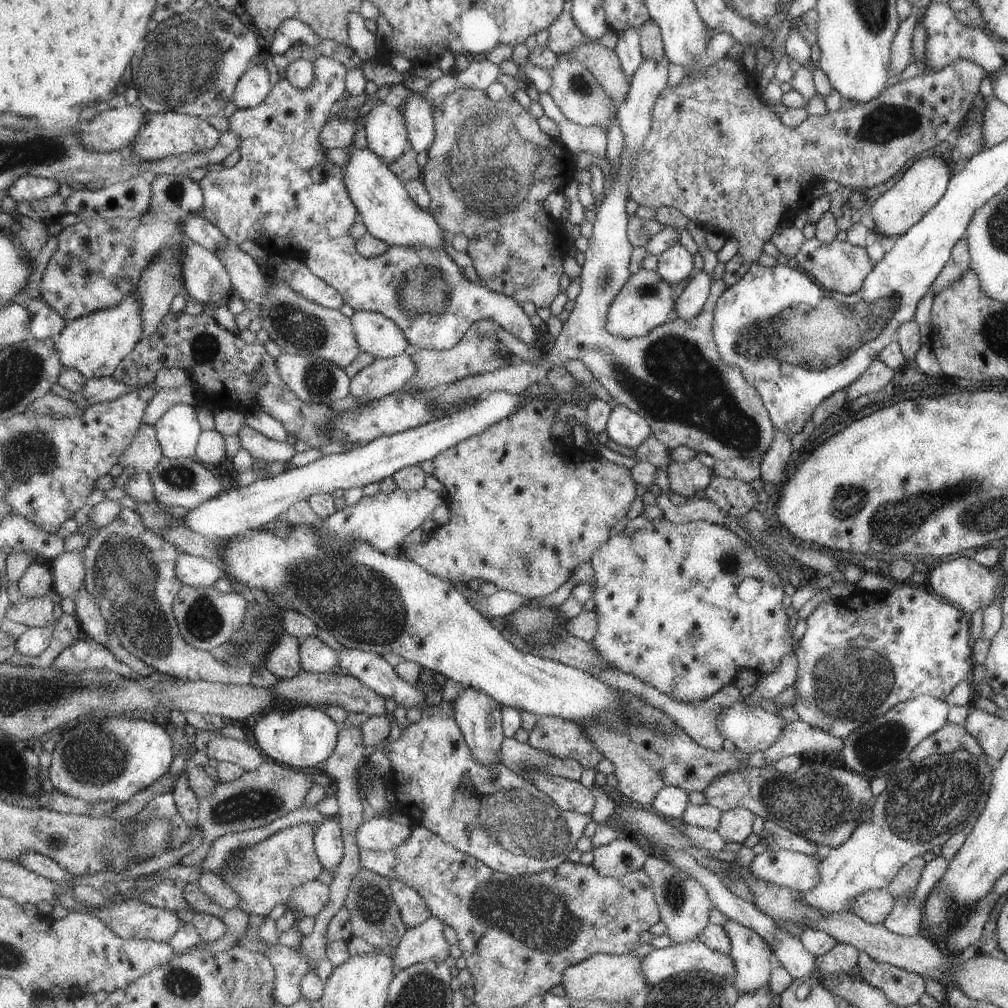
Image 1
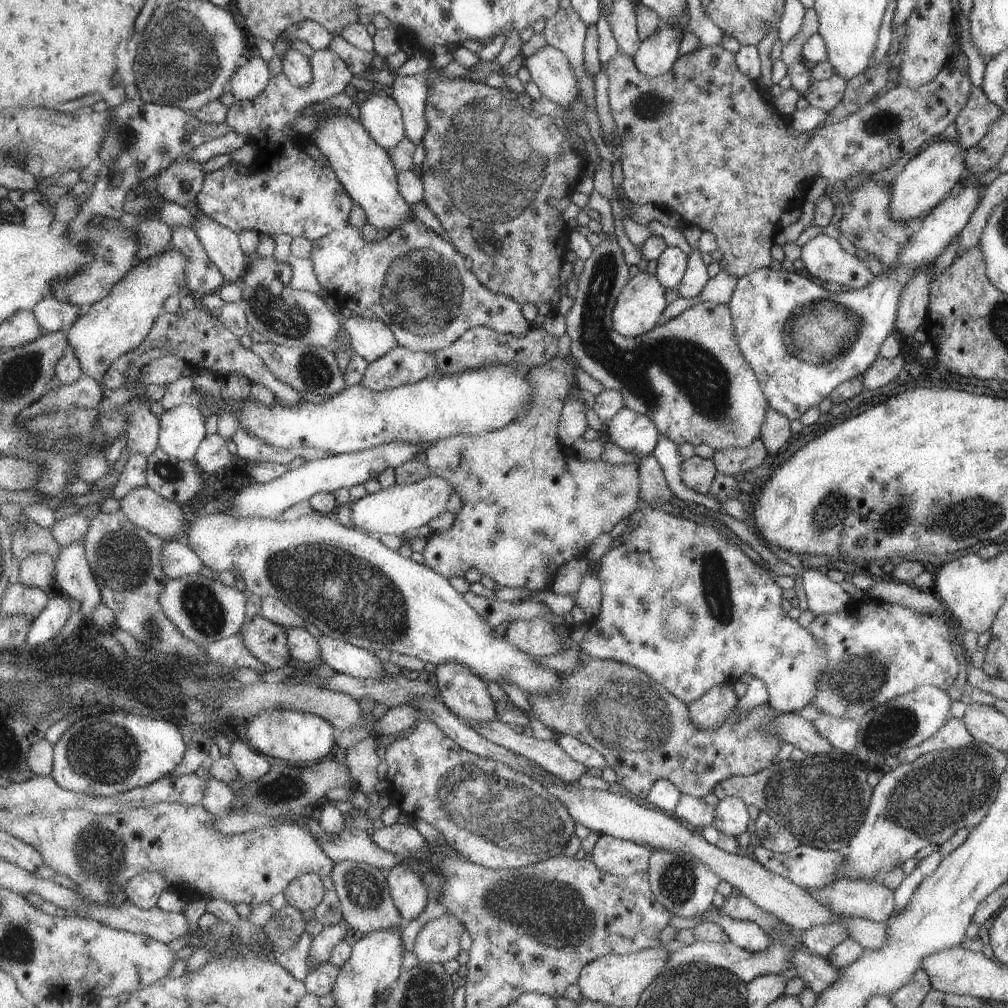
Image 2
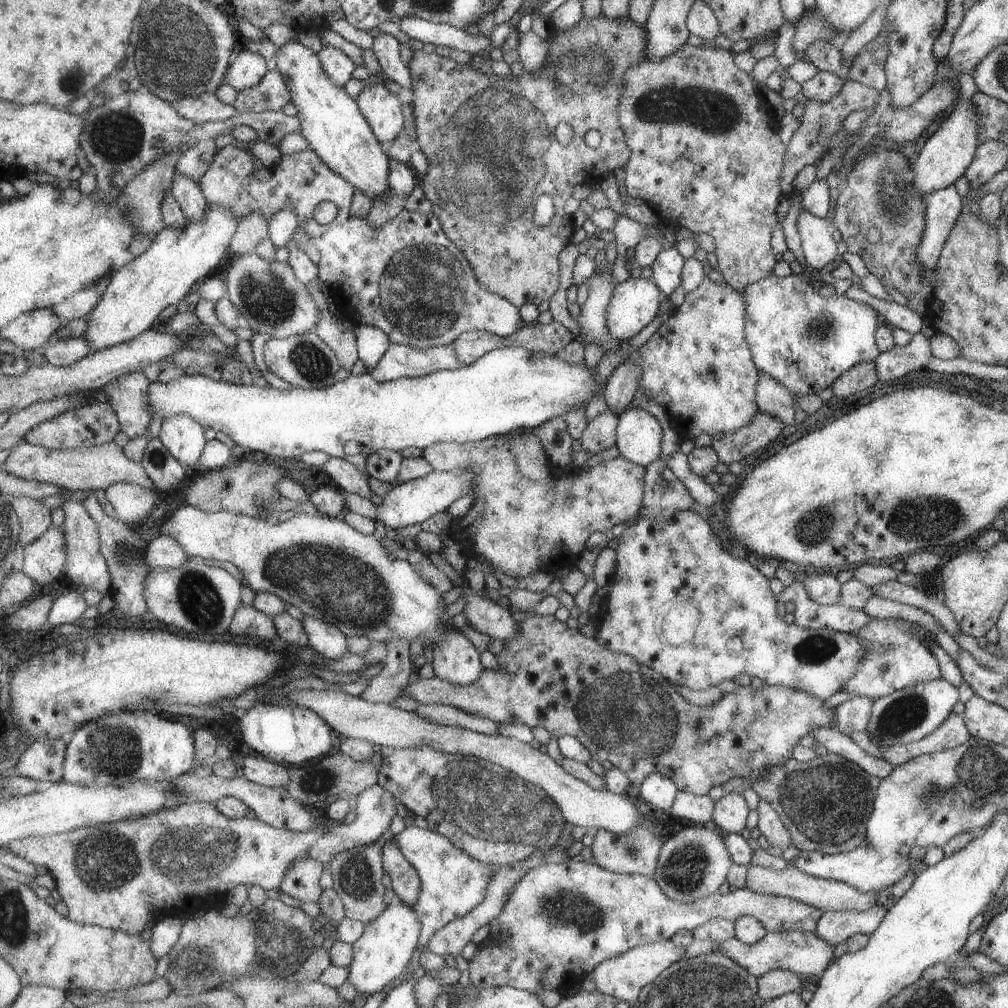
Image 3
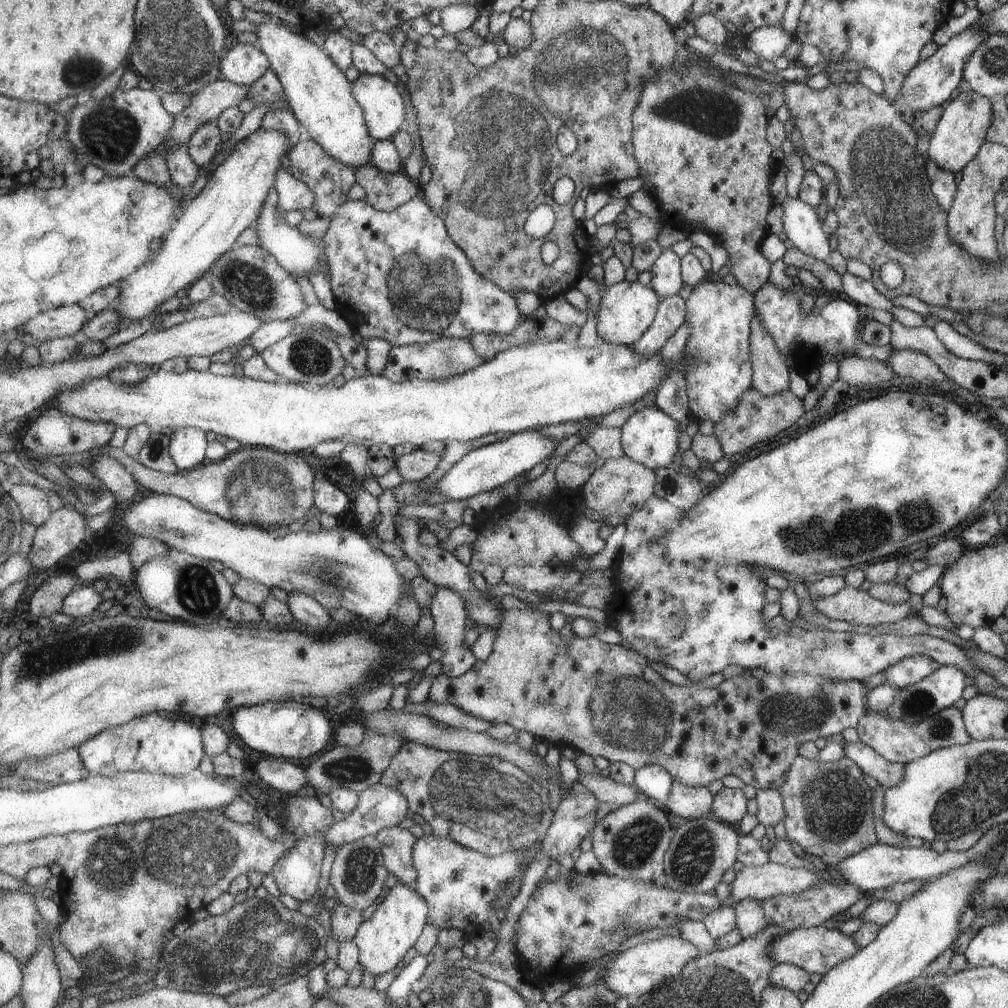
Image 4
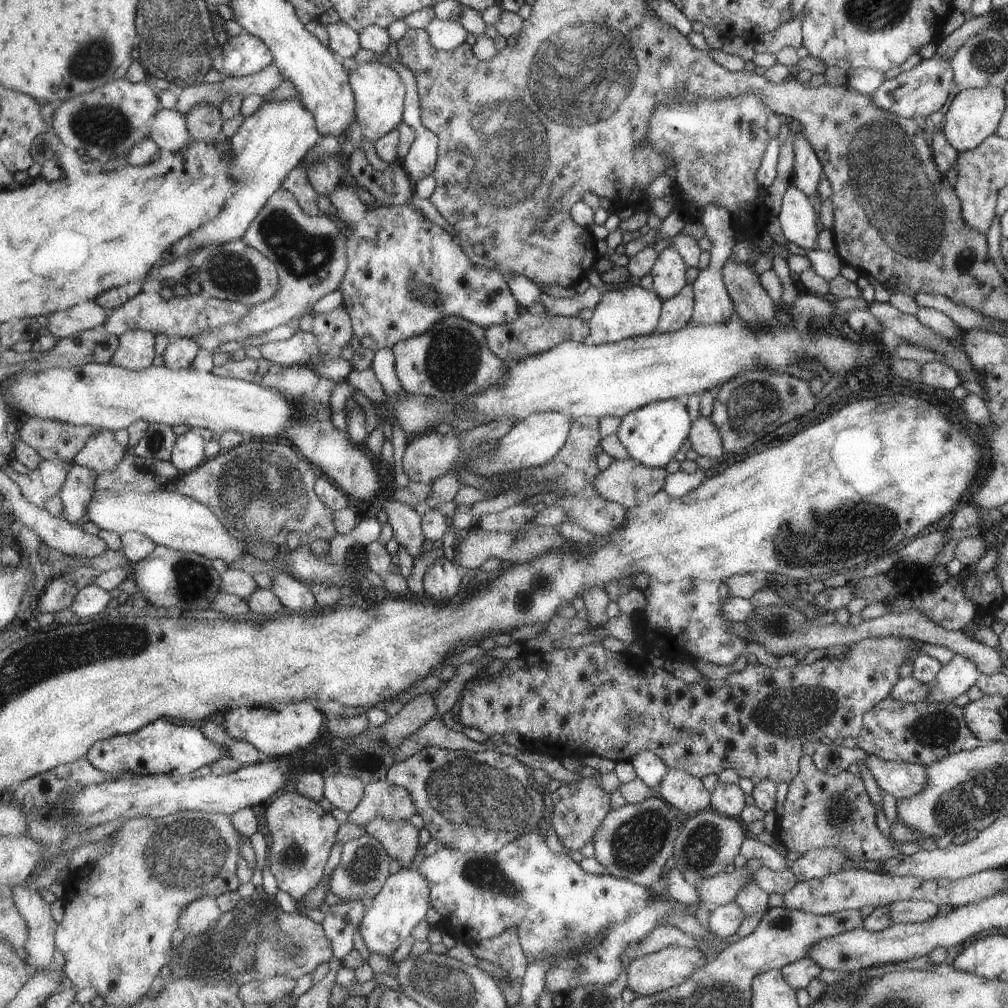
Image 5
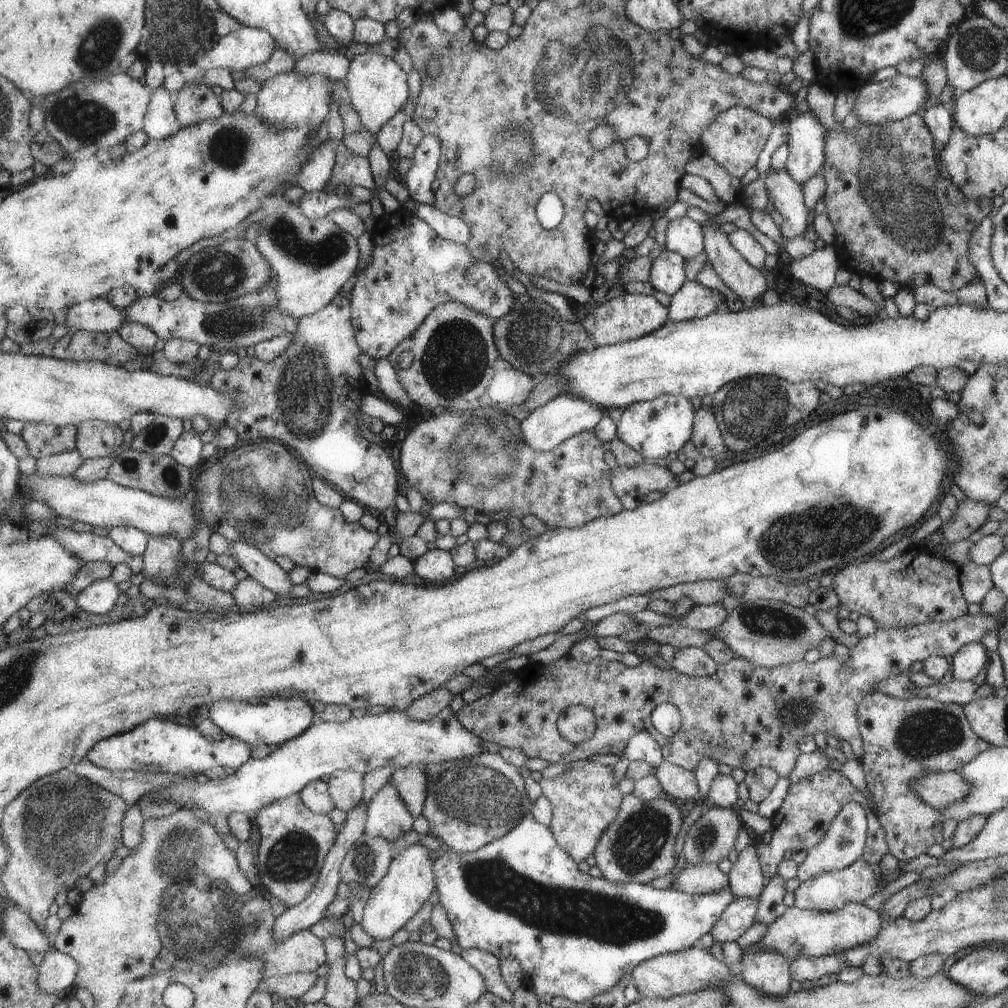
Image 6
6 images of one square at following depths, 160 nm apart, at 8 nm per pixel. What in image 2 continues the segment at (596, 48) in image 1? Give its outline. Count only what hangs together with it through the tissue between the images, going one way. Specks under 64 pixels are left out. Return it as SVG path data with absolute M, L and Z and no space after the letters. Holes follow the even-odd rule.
M720 45L703 46L688 52L683 56L679 56L675 63L671 66L667 73L661 76L648 78L641 76L635 69L633 58L616 54L609 58L609 62L604 66L605 75L609 82L607 87L607 98L609 99L609 110L611 118L617 127L617 133L620 138L617 155L621 163L621 172L623 180L620 182L620 188L629 202L636 205L651 203L659 209L675 211L687 226L693 225L698 227L700 231L711 232L715 236L717 251L721 252L721 260L719 266L725 270L727 274L733 274L739 279L741 276L750 274L759 268L766 268L771 264L770 250L774 245L775 232L777 232L777 220L779 214L787 208L797 207L803 202L803 196L807 187L813 179L821 177L830 184L835 181L845 181L851 176L864 173L871 175L881 172L891 166L891 162L895 162L897 158L905 156L907 152L917 150L925 140L929 140L931 136L939 134L947 124L953 122L953 118L957 116L957 112L962 111L966 106L966 100L970 96L972 87L969 81L967 71L953 68L947 64L942 71L934 77L930 83L923 84L923 87L913 90L907 86L897 85L893 90L881 93L879 98L871 100L862 108L857 108L855 112L851 112L850 116L845 116L843 120L839 120L834 124L827 124L795 136L795 128L792 128L792 120L787 115L779 115L777 108L773 106L771 97L763 88L759 88L756 80L751 80L749 76L744 76L737 69L734 62L734 55L723 49Z

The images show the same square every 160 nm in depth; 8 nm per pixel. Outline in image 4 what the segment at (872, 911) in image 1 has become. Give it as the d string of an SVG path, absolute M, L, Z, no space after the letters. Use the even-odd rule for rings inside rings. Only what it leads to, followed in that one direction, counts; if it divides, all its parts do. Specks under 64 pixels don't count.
M767 862L761 866L743 866L736 872L735 878L730 883L729 896L735 902L745 898L763 901L777 896L805 892L817 882L819 876L809 870Z

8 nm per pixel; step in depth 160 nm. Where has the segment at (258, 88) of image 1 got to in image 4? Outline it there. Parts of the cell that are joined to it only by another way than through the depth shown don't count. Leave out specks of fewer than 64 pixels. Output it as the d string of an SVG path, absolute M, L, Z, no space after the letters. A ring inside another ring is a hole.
M239 42L223 58L220 79L251 87L270 68L271 62L259 46Z

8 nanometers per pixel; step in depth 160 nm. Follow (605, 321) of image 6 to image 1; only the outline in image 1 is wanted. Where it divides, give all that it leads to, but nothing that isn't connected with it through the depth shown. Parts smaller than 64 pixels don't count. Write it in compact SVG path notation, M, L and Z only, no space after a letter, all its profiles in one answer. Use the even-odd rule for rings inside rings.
M639 269L629 275L622 290L611 301L606 314L607 332L624 339L643 336L647 331L667 322L667 314L671 312L671 308L673 300L669 292L669 283L664 281L656 270Z

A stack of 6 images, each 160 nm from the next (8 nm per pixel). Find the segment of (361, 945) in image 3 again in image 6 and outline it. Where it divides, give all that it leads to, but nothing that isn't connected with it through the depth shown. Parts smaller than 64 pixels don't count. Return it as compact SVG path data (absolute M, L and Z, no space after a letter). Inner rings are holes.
M413 844L402 850L391 864L390 872L372 889L366 902L362 926L375 940L392 938L400 928L406 928L407 922L429 902L429 896L437 888L435 862L438 853L434 853L423 844Z

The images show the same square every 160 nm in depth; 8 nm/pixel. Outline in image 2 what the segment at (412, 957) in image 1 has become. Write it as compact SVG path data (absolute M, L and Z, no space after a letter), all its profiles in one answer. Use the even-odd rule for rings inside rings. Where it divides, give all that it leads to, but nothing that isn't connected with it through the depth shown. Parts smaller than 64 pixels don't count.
M453 914L435 918L435 920L431 920L431 923L428 923L426 927L422 929L422 932L419 932L417 938L415 938L413 954L415 954L417 960L421 963L445 964L450 960L456 960L457 956L462 952L459 938L463 936L463 932L465 932L465 926L463 926L461 920L455 918Z

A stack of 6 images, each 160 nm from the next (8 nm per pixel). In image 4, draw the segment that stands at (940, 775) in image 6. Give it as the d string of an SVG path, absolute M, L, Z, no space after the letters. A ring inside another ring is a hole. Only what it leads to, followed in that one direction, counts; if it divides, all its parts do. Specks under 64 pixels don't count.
M839 738L839 741L843 744L843 756L853 761L862 770L863 775L866 774L875 779L880 786L889 788L889 786L899 784L899 780L903 779L904 764L887 761L885 757L879 756L874 749L859 740L845 742Z

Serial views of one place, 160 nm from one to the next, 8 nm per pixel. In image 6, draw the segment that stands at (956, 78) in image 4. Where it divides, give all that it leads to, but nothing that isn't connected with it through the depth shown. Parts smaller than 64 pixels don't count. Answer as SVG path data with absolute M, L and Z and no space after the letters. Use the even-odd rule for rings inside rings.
M899 73L886 80L868 83L859 90L855 105L849 113L849 120L863 122L863 124L883 124L898 122L911 114L920 113L921 107L926 107L930 90L921 76L906 77Z

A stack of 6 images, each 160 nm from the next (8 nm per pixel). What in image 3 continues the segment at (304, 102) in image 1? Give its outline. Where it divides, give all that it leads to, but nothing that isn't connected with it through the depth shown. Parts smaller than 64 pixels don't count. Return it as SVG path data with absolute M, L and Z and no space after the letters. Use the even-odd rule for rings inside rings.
M324 46L319 52L319 60L327 76L341 88L354 78L355 70L358 68L343 50L333 46ZM276 68L271 71L261 84L249 88L245 91L239 91L238 100L235 100L233 106L240 112L255 111L281 111L281 108L287 103L293 102L290 86L287 85L286 78ZM235 141L235 144L228 145L218 152L211 169L199 183L208 204L227 206L241 220L249 214L256 214L267 222L271 222L273 214L277 214L283 206L293 204L297 212L299 228L313 238L324 236L334 225L343 224L350 218L352 201L357 189L341 174L331 169L313 150L284 155L276 168L271 169L271 178L261 182L255 178L255 166L253 166L255 156L251 154L250 146L251 143ZM325 201L334 203L338 213L332 223L321 226L315 220L313 212L321 202Z

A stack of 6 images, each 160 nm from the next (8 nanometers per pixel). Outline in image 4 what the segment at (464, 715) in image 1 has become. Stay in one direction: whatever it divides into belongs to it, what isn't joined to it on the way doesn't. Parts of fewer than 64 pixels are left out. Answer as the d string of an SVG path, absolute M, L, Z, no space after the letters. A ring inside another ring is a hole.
M438 586L433 596L430 612L434 620L436 642L438 648L443 651L443 656L440 658L442 673L447 674L451 678L461 677L469 673L475 668L479 660L475 656L475 652L472 652L471 646L465 644L465 634L468 631L469 620L463 596L459 592L455 592L453 588Z

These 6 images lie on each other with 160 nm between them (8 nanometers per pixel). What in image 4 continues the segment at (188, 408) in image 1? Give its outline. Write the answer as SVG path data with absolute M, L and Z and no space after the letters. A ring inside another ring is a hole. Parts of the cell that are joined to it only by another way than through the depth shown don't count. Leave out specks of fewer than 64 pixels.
M177 428L171 435L170 452L181 471L191 471L208 462L209 440L203 430Z

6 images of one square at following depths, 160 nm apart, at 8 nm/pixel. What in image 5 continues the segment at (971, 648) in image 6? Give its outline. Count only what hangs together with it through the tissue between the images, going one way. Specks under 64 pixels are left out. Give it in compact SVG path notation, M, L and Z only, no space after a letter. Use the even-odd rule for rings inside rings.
M954 654L953 658L942 666L942 671L929 685L930 694L926 702L953 703L956 697L965 694L978 679L978 669L966 657Z

